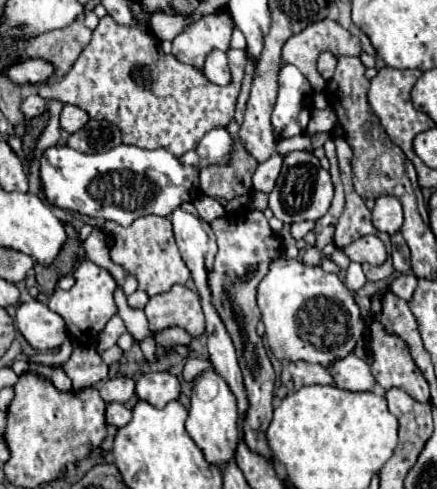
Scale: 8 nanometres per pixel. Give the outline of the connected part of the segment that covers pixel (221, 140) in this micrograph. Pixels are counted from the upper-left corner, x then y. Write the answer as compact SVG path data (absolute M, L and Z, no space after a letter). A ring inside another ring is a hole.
M219 127L209 131L197 145L197 151L189 151L183 157L173 157L169 151L165 149L141 149L135 145L119 145L107 153L97 153L97 155L85 155L79 153L67 145L57 145L57 147L49 147L49 151L45 151L45 155L41 157L41 187L43 193L47 197L47 201L51 205L57 205L61 209L69 209L69 211L77 211L81 215L87 217L95 217L95 219L109 219L115 221L119 225L131 225L137 217L143 215L171 215L175 207L179 207L185 201L195 201L197 197L197 189L199 189L199 171L207 165L213 163L227 163L231 153L231 137L229 133Z

